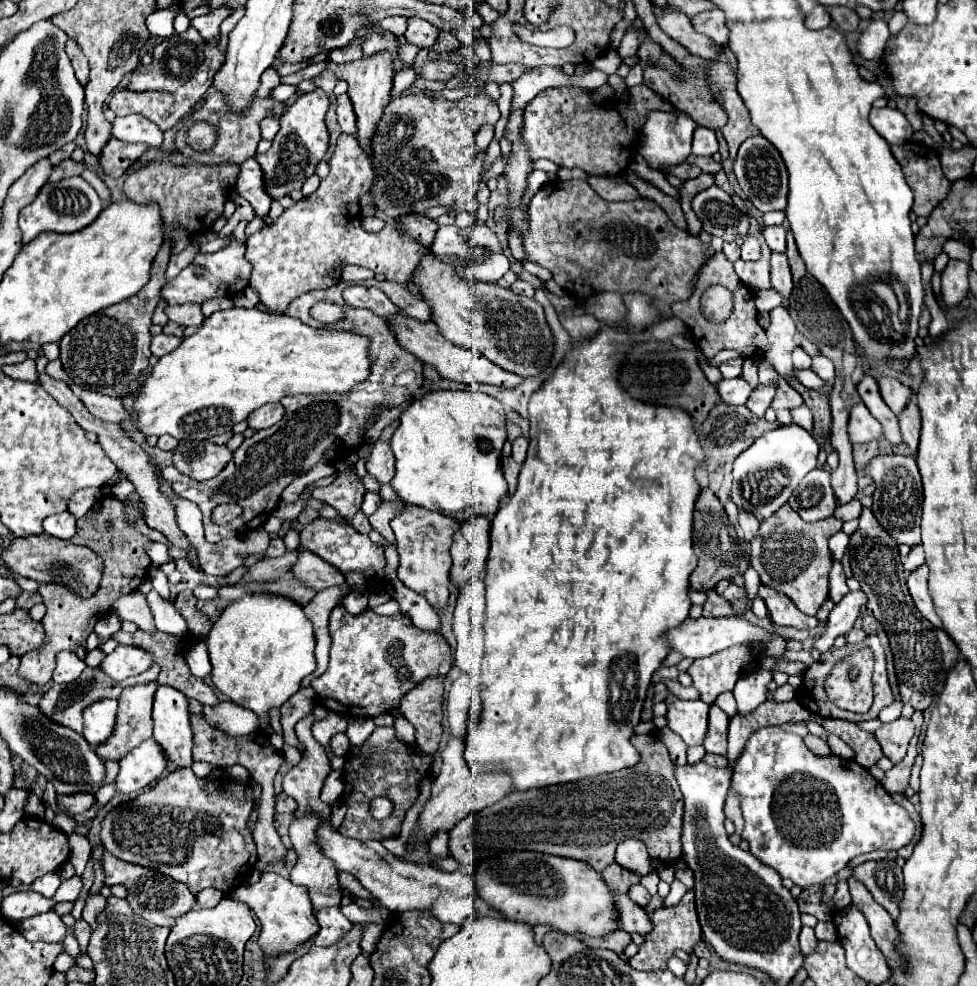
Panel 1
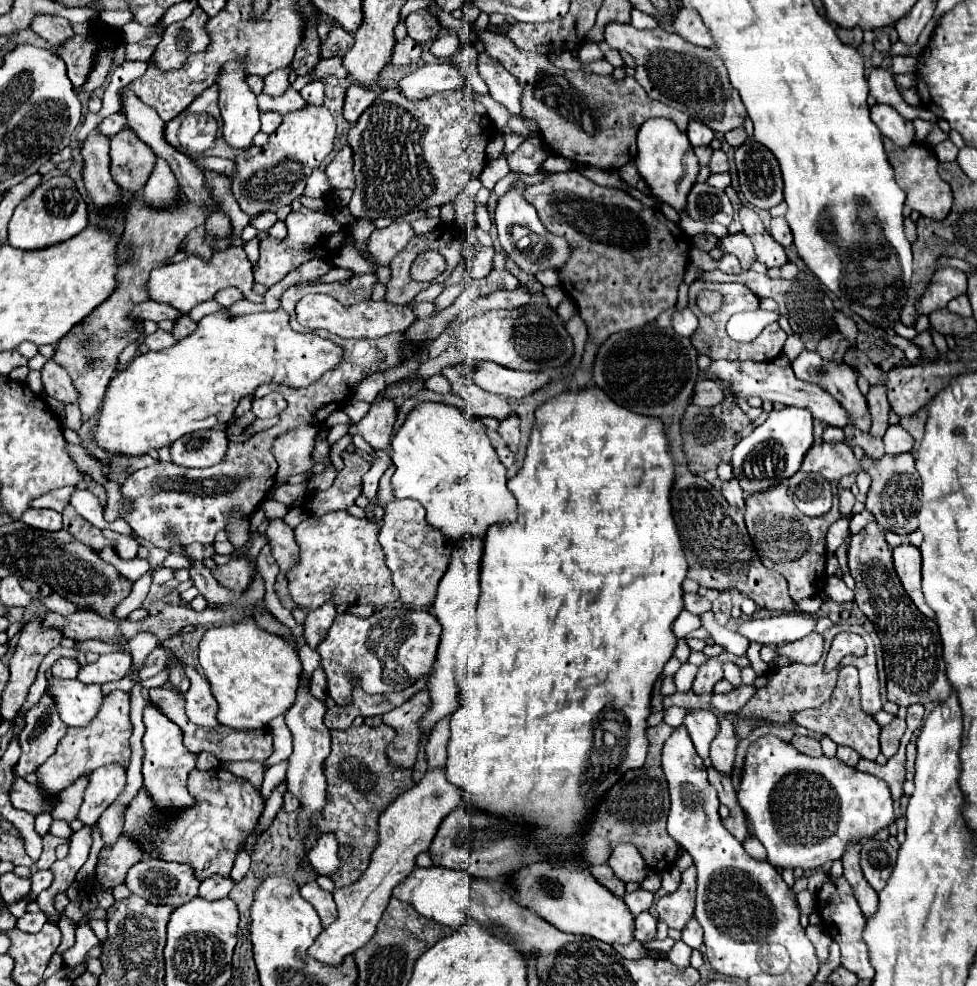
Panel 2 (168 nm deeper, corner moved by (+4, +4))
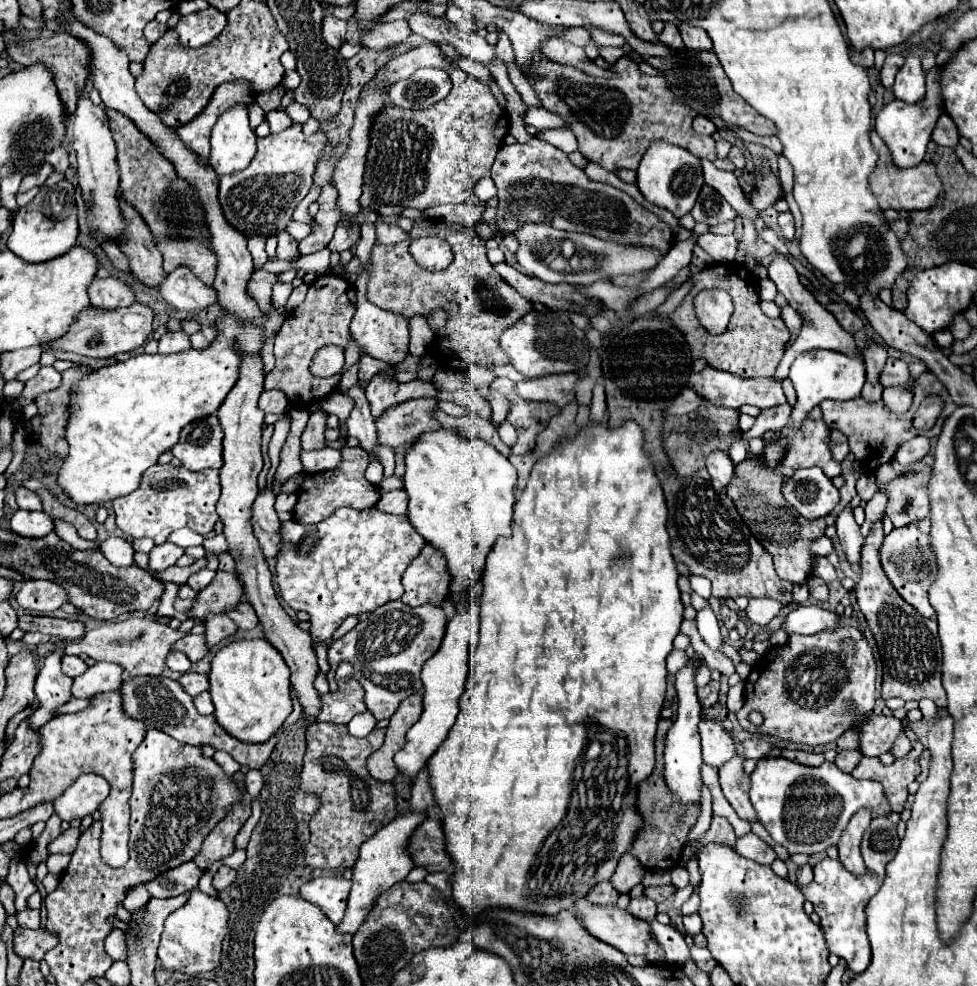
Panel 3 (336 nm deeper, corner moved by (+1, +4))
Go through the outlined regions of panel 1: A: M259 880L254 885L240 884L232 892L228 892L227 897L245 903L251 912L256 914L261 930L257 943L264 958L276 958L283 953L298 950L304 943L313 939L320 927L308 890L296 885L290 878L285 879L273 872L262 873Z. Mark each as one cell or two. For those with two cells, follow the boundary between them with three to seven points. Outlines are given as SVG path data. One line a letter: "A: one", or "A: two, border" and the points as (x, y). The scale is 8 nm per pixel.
A: one

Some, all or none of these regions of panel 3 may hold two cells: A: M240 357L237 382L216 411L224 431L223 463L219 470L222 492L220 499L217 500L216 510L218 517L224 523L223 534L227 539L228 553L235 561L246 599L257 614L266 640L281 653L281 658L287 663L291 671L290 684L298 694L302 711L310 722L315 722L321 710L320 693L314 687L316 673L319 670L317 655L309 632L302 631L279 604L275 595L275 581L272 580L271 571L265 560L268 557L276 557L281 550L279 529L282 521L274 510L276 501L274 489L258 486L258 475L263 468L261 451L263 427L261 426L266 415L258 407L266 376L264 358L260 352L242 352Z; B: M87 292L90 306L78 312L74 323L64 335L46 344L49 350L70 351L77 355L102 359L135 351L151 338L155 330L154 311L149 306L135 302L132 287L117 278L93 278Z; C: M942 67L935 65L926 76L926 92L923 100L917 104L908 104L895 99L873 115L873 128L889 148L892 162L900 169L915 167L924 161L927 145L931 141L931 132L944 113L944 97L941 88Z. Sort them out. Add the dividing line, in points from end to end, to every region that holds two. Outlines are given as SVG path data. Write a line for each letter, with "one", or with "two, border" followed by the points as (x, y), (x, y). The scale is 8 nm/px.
A: two, border (259, 487), (252, 501), (249, 522), (260, 551), (266, 557)
B: two, border (134, 302), (117, 308), (90, 306)
C: one

